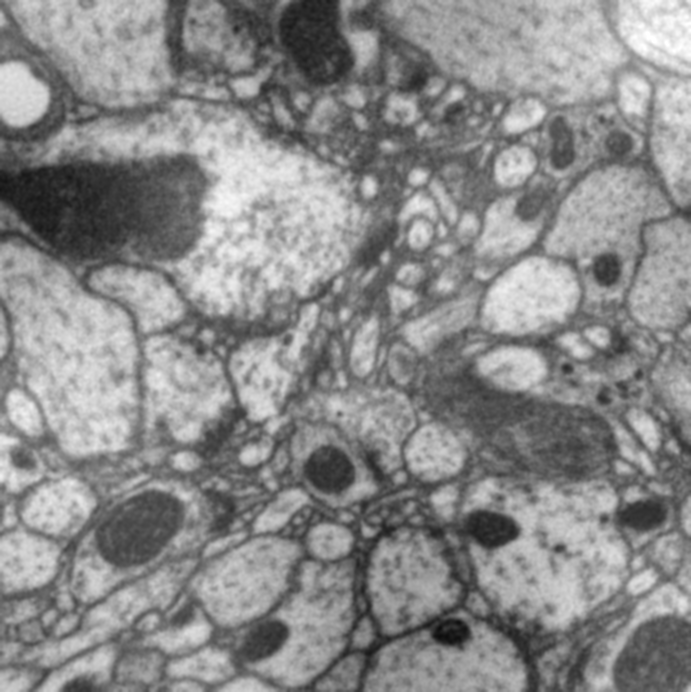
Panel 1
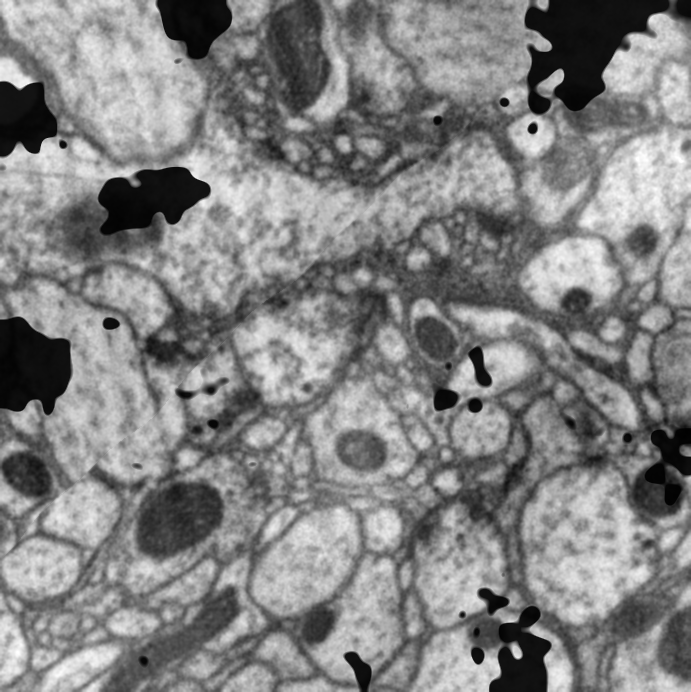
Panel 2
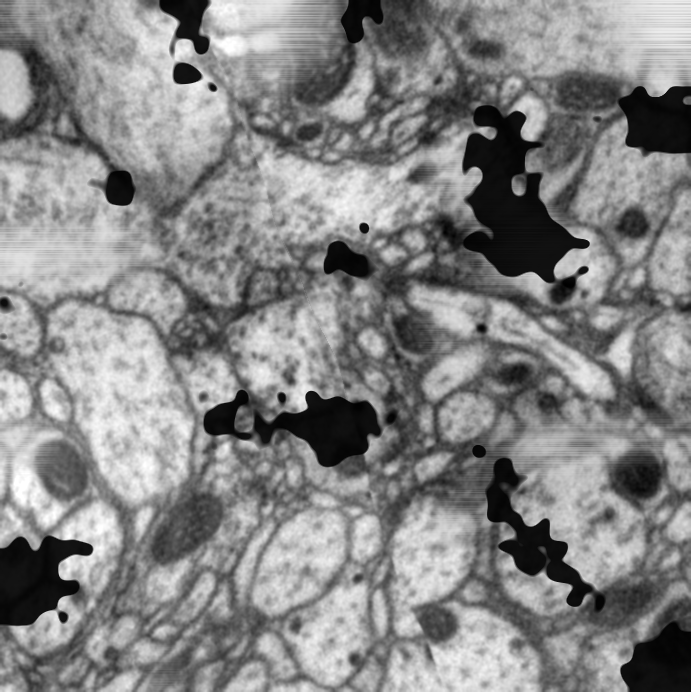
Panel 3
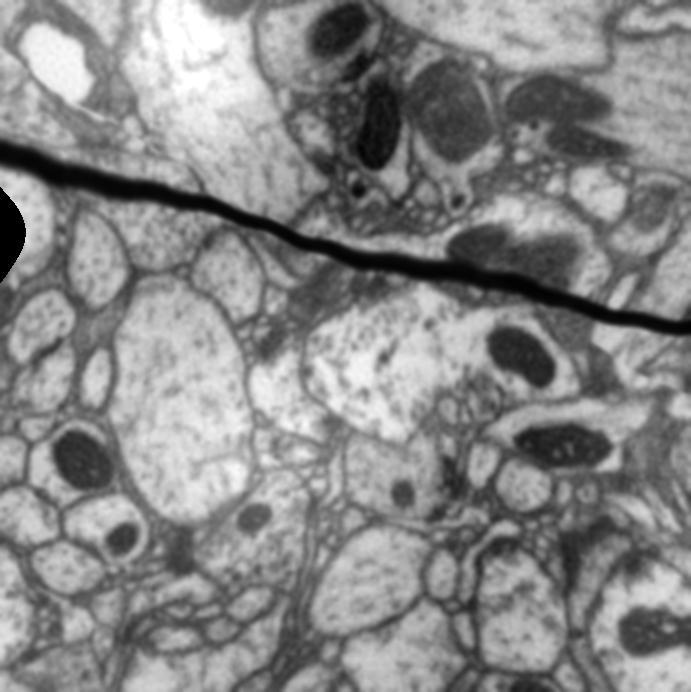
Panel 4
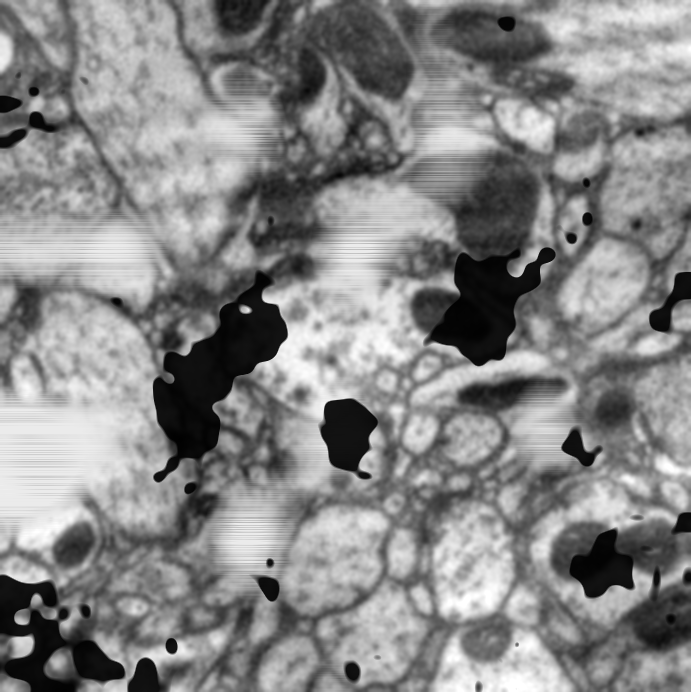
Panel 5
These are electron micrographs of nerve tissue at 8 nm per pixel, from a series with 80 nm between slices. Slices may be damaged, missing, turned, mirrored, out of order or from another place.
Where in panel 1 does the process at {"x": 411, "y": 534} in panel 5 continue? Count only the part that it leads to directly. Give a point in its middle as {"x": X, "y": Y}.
{"x": 326, "y": 542}

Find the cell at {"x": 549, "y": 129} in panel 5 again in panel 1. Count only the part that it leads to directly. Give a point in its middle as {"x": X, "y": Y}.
{"x": 511, "y": 168}

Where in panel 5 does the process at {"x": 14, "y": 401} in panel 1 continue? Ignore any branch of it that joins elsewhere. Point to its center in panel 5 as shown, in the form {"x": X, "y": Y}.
{"x": 28, "y": 383}

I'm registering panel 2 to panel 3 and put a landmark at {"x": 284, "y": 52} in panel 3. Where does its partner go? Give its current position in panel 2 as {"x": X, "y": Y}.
{"x": 264, "y": 59}

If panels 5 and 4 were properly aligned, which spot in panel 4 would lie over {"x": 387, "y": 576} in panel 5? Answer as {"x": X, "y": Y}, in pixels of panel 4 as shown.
{"x": 434, "y": 599}

